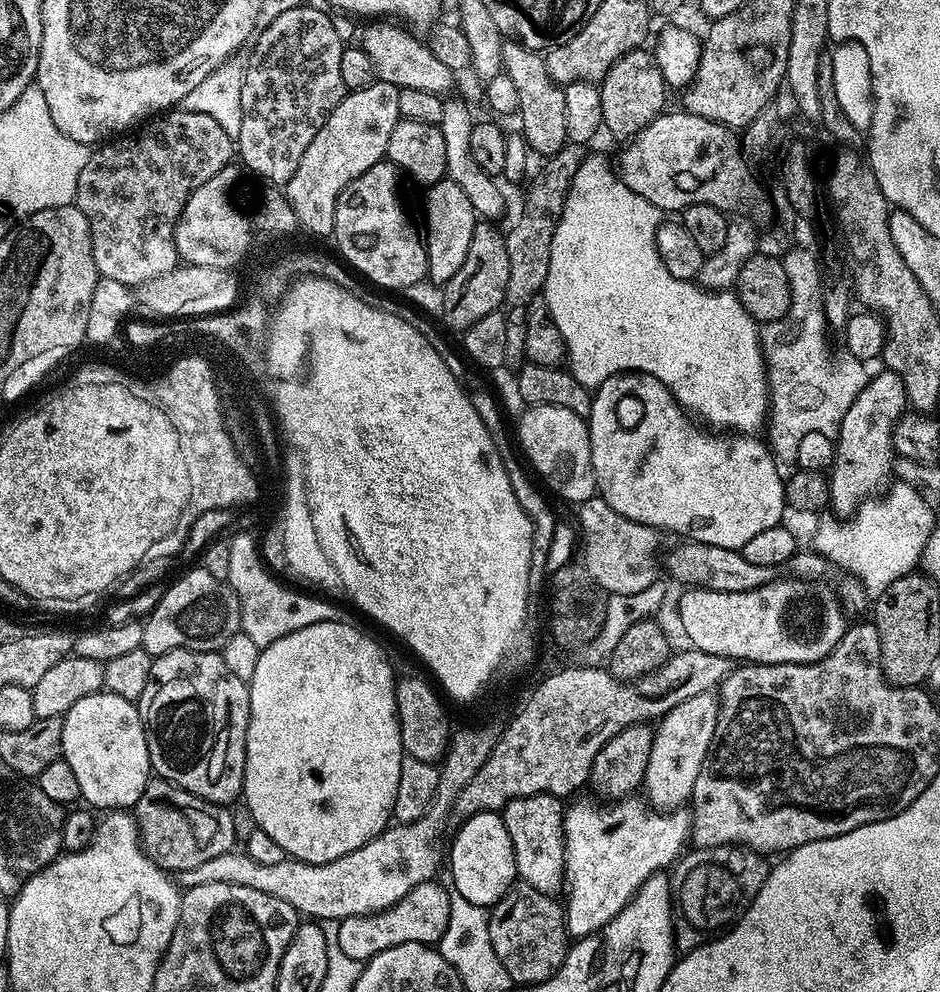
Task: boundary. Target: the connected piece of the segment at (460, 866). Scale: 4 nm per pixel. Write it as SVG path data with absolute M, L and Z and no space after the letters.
M479 812L467 817L452 840L451 887L458 890L466 902L488 910L517 883L514 846L500 812Z

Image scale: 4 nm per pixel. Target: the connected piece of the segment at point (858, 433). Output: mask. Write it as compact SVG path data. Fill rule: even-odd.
M887 370L881 373L881 376L873 375L858 398L854 398L834 440L836 457L830 469L830 508L840 518L851 517L869 497L876 494L871 492L889 483L888 475L892 472L894 461L892 431L905 415L909 403L902 378Z

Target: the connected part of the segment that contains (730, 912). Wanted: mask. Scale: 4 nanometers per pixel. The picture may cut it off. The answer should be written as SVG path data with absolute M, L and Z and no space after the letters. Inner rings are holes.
M723 844L717 848L693 847L675 861L680 885L674 888L678 916L696 932L716 934L736 923L752 904L770 871L765 857L753 848Z

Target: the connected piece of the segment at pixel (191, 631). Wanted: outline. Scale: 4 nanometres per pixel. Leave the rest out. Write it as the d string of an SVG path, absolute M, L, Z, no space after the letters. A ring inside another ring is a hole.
M204 567L195 568L193 572L178 577L161 594L148 620L143 621L142 646L154 658L179 648L195 652L220 652L230 638L242 632L240 600L235 590L227 582L208 574Z

